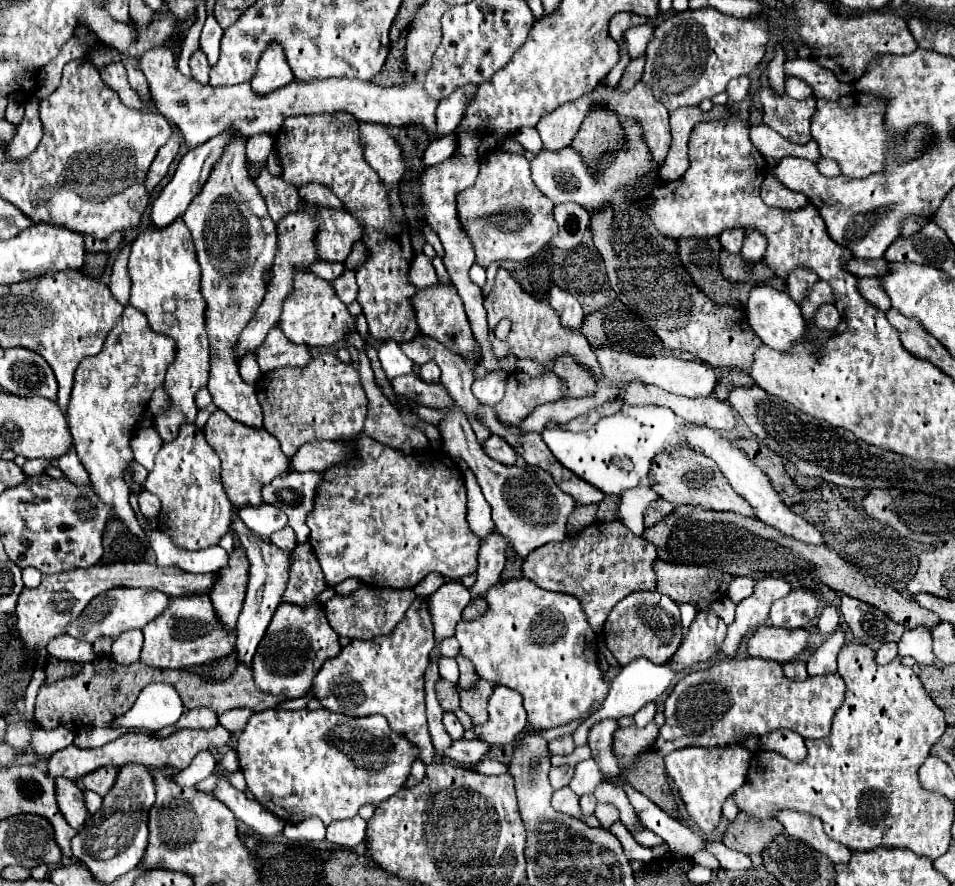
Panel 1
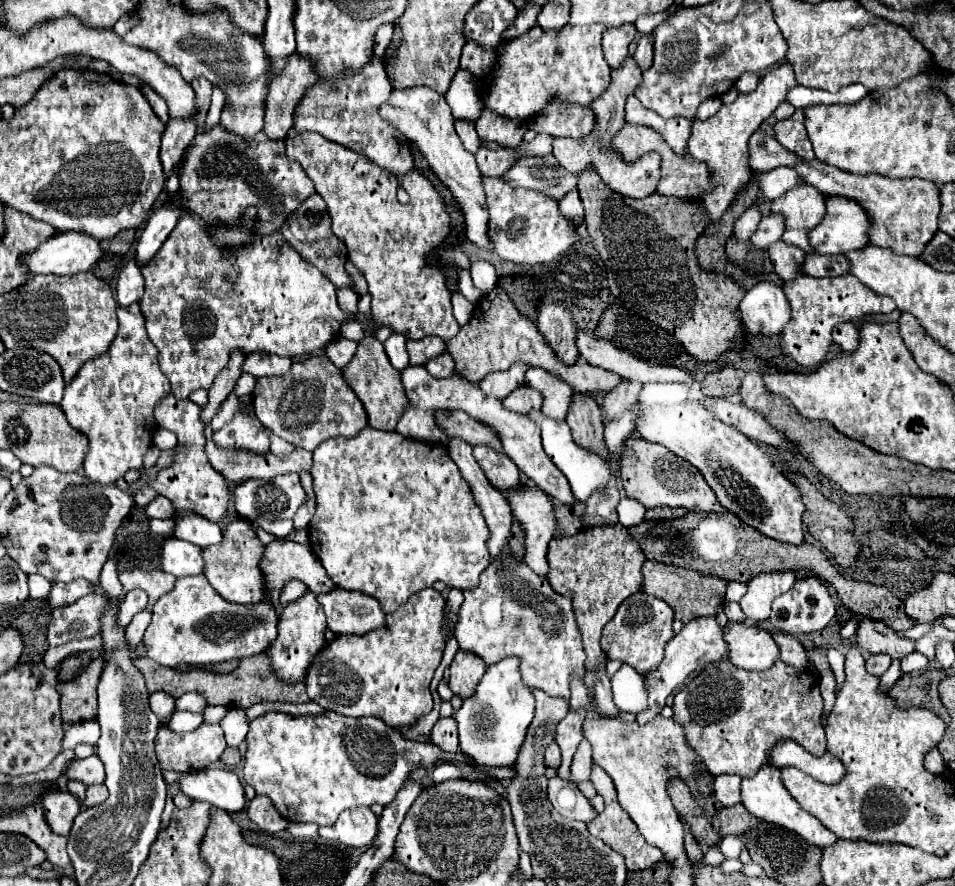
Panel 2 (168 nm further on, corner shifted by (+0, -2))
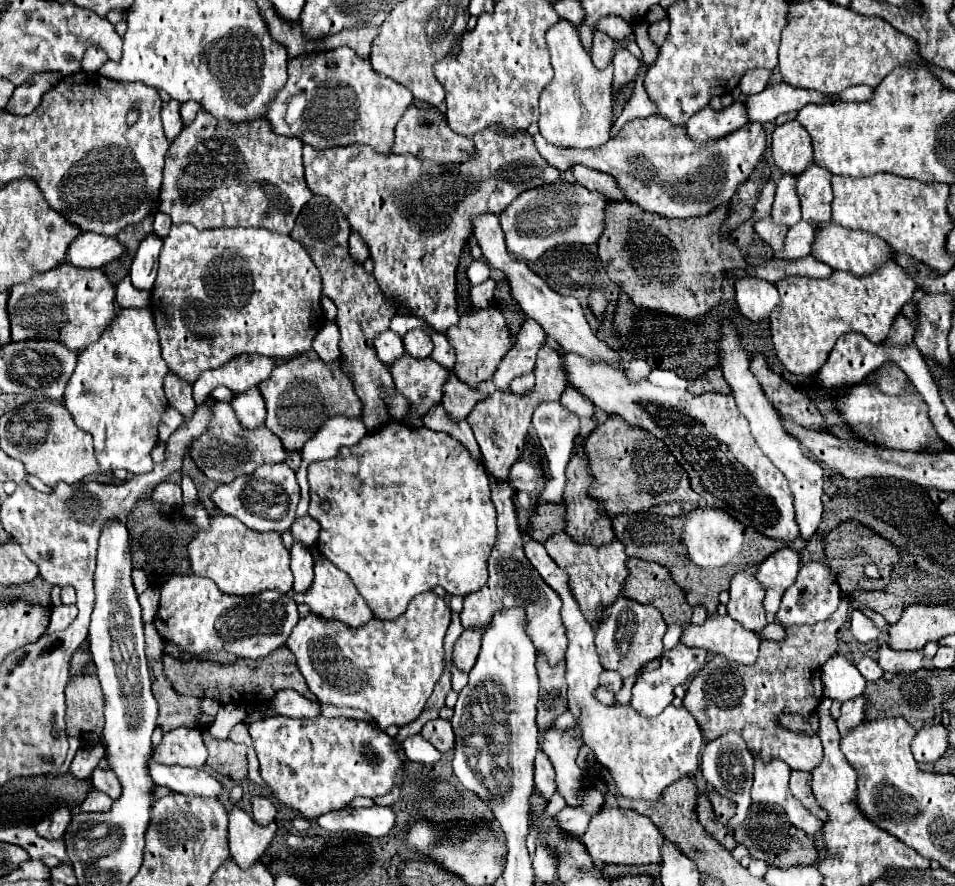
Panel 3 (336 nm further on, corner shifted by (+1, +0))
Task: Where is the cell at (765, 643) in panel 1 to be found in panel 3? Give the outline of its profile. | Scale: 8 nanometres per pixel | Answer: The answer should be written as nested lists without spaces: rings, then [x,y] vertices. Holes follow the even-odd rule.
[[[713,616],[707,618],[703,626],[683,626],[681,640],[687,646],[703,648],[715,654],[725,656],[727,660],[733,660],[737,664],[755,664],[761,638],[743,628],[739,622],[735,622],[729,616]]]

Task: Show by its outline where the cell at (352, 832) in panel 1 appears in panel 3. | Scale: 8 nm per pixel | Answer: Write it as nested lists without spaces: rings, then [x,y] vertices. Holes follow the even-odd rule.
[[[347,806],[339,812],[319,816],[317,824],[327,832],[351,830],[351,832],[369,834],[373,838],[381,838],[393,828],[395,814],[391,808],[383,808],[383,806],[373,806],[373,808]]]

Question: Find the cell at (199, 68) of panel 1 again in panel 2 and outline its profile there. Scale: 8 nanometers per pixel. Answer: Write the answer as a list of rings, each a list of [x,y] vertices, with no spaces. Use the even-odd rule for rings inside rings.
[[[196,78],[192,88],[196,92],[196,104],[200,104],[200,116],[196,116],[198,132],[176,166],[184,210],[208,224],[208,220],[240,220],[246,208],[254,206],[256,220],[260,220],[260,234],[274,234],[280,224],[316,192],[312,180],[300,164],[288,160],[284,140],[270,140],[264,132],[258,132],[252,140],[240,140],[224,132],[220,124],[216,124],[212,132],[204,132],[212,86],[206,78]]]

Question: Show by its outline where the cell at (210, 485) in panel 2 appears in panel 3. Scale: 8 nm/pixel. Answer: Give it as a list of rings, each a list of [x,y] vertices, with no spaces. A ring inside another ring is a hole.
[[[169,374],[165,378],[165,394],[167,394],[167,400],[169,400],[171,408],[181,412],[185,418],[193,416],[197,404],[191,396],[191,386],[187,382],[177,380],[177,378],[173,378],[173,374]]]

